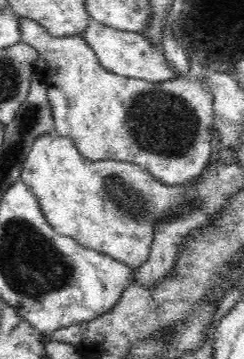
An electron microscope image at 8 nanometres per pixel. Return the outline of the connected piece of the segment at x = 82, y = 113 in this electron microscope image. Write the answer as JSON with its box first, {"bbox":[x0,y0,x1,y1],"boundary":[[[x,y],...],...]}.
{"bbox":[19,18,214,186],"boundary":[[[27,18],[19,20],[20,42],[29,44],[39,54],[38,66],[36,68],[39,73],[38,77],[48,86],[48,101],[52,107],[52,117],[54,117],[55,131],[60,136],[68,136],[82,156],[88,160],[117,160],[120,162],[134,163],[147,170],[156,180],[159,180],[166,186],[178,186],[178,184],[188,184],[192,182],[200,174],[200,171],[212,160],[212,129],[214,128],[214,96],[210,93],[210,85],[199,78],[190,80],[189,76],[178,77],[174,80],[165,82],[152,83],[143,79],[133,79],[124,75],[118,75],[114,72],[109,72],[104,68],[95,52],[90,48],[90,45],[80,35],[72,36],[52,36],[43,26],[40,26],[36,21]]]}

